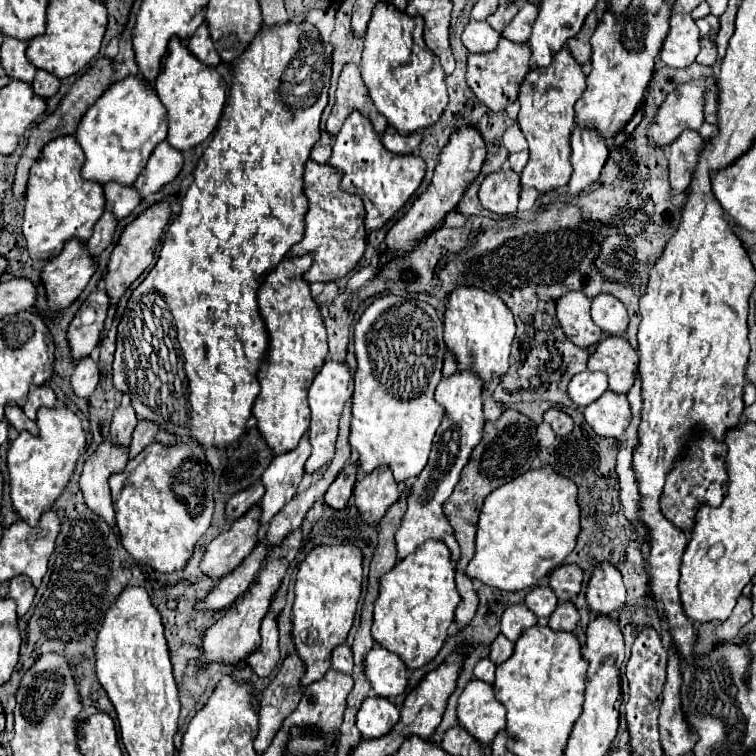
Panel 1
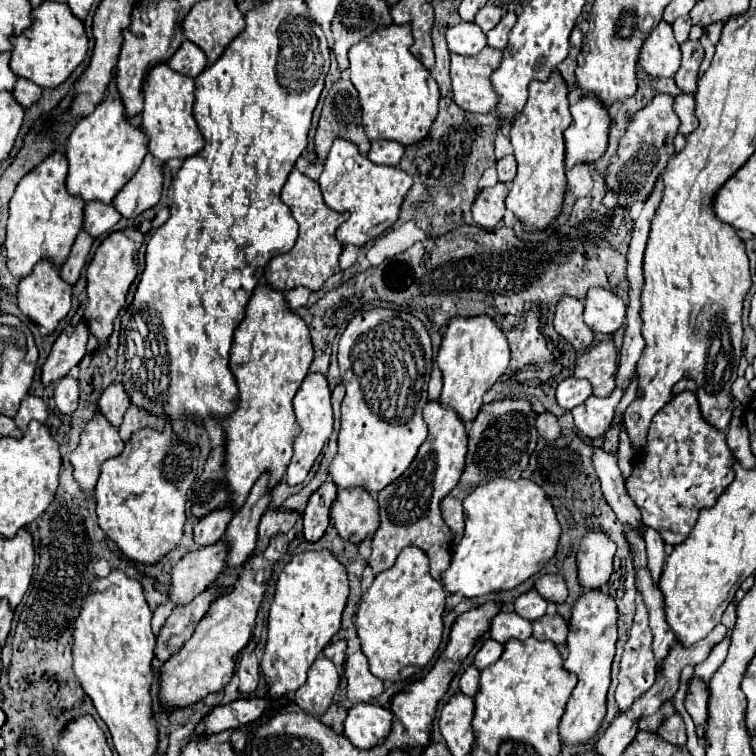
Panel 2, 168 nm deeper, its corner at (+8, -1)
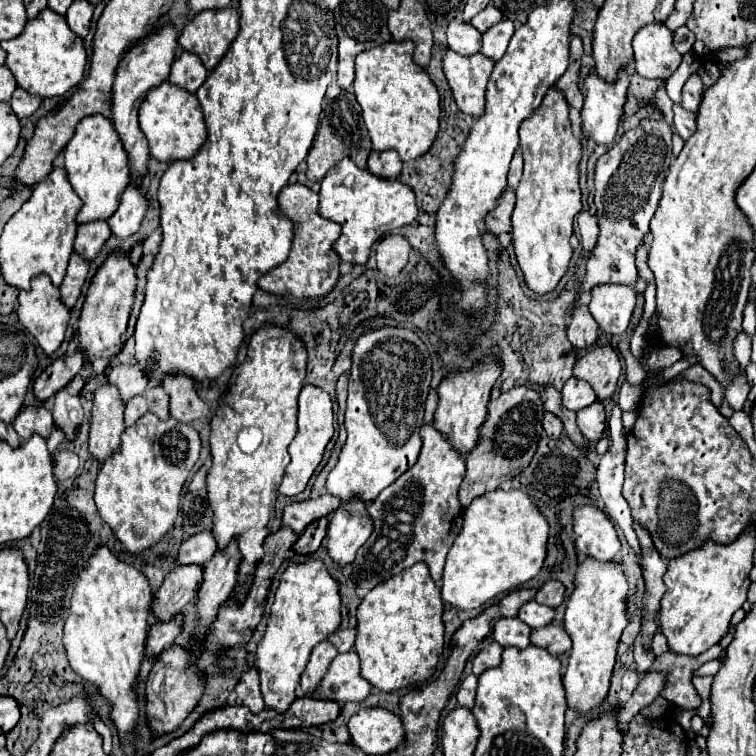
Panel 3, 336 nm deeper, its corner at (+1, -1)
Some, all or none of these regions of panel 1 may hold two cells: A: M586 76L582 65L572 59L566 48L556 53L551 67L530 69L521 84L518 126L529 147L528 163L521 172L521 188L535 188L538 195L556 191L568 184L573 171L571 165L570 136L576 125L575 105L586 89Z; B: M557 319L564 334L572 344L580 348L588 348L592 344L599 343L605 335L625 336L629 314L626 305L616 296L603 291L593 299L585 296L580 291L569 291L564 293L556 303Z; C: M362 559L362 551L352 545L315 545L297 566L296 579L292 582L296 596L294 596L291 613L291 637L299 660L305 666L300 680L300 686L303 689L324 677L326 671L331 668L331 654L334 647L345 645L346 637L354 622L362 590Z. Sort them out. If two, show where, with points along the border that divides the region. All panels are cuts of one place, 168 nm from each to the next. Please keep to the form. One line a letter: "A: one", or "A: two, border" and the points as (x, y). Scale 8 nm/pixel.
A: one
B: two, border (591, 299), (591, 319), (604, 335)
C: one

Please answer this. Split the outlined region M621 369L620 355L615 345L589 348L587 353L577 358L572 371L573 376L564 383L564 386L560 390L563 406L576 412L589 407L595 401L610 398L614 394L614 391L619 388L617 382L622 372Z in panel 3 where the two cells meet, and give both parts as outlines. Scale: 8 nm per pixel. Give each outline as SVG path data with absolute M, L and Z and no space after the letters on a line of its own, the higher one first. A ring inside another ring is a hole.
M615 345L594 346L577 358L573 367L573 376L588 381L598 401L610 398L618 389L618 380L622 372L620 355Z
M571 376L561 388L562 403L571 411L579 411L595 403L597 397L588 381Z

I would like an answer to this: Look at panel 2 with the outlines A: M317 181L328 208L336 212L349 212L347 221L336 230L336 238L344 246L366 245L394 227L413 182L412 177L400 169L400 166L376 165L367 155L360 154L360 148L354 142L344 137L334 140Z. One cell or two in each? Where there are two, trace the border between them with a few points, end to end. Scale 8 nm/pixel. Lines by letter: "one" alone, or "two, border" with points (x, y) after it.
A: one

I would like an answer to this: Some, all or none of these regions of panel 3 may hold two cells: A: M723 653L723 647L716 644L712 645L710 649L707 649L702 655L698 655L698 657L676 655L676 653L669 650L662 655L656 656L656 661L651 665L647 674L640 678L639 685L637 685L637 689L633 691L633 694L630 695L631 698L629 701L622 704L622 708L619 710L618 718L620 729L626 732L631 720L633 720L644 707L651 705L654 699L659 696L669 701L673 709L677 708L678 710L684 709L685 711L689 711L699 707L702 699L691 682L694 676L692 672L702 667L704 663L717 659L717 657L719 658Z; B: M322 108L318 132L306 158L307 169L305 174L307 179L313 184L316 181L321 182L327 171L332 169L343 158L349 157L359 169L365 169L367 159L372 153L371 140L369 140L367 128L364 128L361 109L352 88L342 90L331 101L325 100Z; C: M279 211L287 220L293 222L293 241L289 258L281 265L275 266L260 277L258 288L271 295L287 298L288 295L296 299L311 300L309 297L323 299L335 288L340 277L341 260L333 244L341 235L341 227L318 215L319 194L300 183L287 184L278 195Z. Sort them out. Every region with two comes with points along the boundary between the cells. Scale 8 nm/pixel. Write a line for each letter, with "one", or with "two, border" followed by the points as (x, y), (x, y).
A: two, border (647, 672), (657, 671), (663, 676), (664, 685), (660, 695)
B: one
C: one

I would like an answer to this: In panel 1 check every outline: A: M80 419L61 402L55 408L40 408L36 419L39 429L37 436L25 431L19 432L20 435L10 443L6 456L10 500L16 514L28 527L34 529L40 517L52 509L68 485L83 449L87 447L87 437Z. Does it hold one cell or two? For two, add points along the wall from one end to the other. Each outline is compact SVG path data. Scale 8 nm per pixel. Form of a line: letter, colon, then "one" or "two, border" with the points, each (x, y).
A: one

